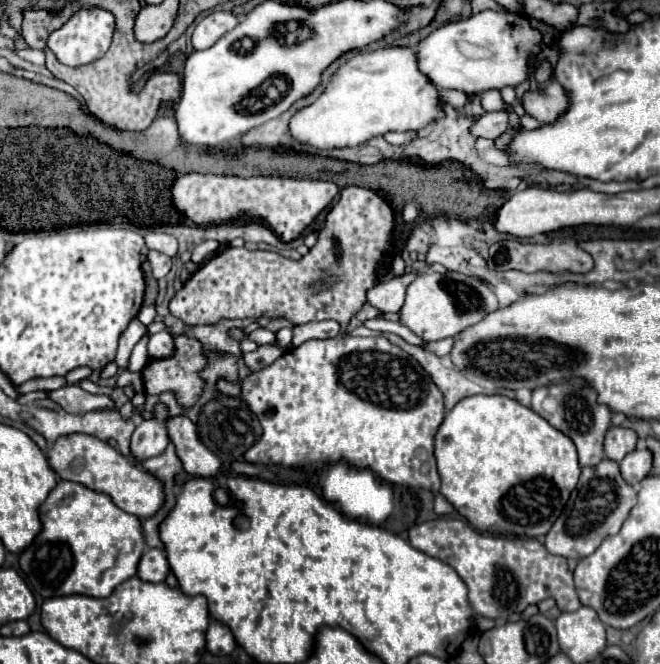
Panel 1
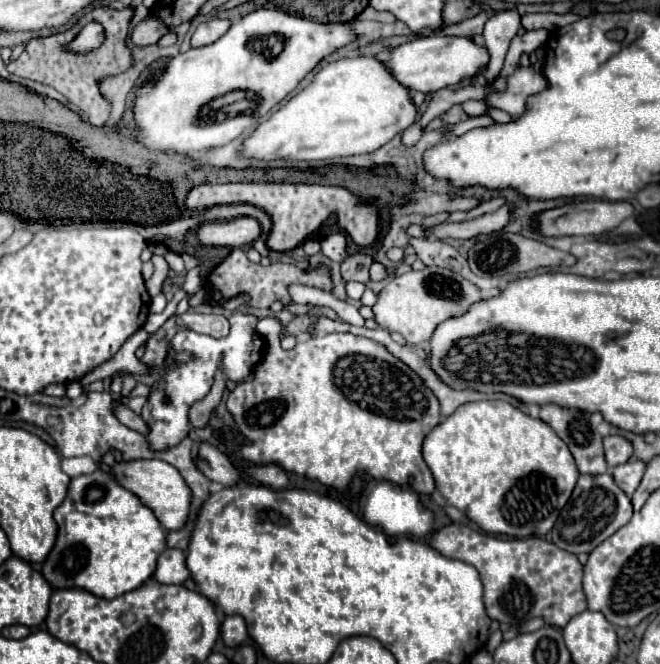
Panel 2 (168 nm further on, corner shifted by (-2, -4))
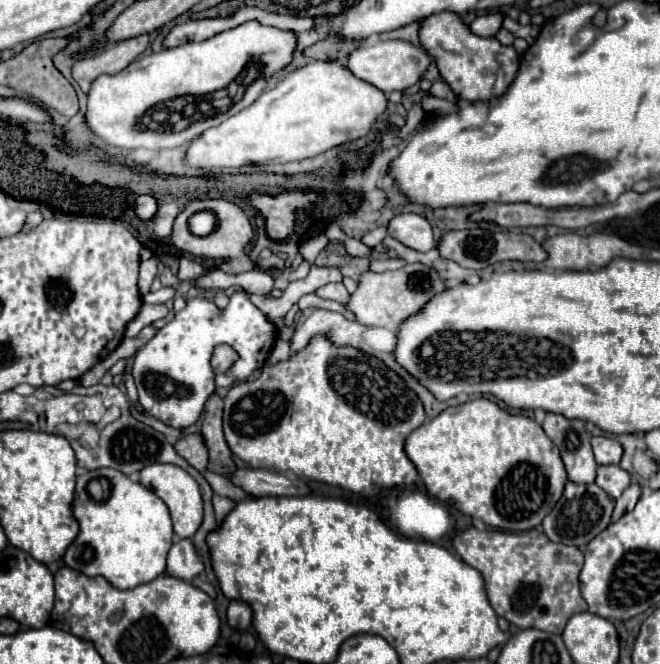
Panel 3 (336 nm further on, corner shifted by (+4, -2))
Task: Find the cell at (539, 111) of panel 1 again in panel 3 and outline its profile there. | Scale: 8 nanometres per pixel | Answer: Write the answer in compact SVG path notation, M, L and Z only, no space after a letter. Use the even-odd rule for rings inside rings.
M441 11L425 17L419 23L421 45L437 61L437 67L445 83L463 101L477 103L501 97L515 81L519 71L519 55L513 47L503 47L497 39L485 39L473 35L469 25L453 11Z

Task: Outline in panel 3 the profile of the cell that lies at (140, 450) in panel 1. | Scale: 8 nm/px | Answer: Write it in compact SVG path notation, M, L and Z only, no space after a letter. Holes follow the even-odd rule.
M237 291L231 295L229 305L225 307L225 311L219 315L219 309L215 307L213 301L207 299L189 299L187 307L183 309L183 313L175 315L163 329L159 329L155 333L155 337L143 345L137 355L135 355L135 363L133 363L133 381L137 385L139 391L139 401L141 401L141 409L143 415L147 417L155 417L159 421L165 421L169 427L175 429L185 429L189 425L195 423L195 419L201 415L203 405L207 401L207 397L215 391L215 373L209 365L213 347L217 343L227 343L227 345L235 345L235 351L241 359L249 361L249 377L255 369L259 369L263 363L261 359L269 357L269 351L275 343L275 327L265 319L265 315L247 299L247 295L243 291Z

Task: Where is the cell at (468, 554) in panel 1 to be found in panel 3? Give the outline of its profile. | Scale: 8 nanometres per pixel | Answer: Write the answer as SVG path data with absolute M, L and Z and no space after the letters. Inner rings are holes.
M469 527L453 537L453 549L467 565L481 571L493 611L519 629L533 627L561 635L565 621L569 621L573 613L587 609L577 579L583 569L583 553L577 547L549 541L545 533L537 529L529 533L505 533L495 529L477 533L477 529Z

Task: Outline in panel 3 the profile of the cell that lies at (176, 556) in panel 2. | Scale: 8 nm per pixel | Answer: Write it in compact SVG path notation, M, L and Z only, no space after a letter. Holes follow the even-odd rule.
M183 539L169 549L165 573L183 581L191 581L201 571L203 571L203 563L199 561L191 539Z

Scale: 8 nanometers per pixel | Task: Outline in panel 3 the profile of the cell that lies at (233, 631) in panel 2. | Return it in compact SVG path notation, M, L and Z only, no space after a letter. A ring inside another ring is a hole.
M231 601L229 609L227 609L227 625L231 629L237 629L237 631L247 631L249 625L251 625L251 609L249 605L245 605L243 601Z

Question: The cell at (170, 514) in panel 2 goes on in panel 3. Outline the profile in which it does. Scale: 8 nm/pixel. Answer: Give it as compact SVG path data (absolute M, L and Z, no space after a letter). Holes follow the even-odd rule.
M157 463L157 465L147 465L141 469L139 473L139 483L147 489L151 489L169 509L171 521L173 521L173 531L179 537L193 537L193 533L197 531L197 527L201 525L203 519L203 501L201 501L201 489L195 483L195 479L183 471L177 465L165 465L165 463Z

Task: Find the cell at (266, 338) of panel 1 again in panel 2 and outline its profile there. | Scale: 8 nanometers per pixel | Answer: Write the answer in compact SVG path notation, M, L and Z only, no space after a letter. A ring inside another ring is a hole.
M181 313L177 319L183 319L185 327L205 333L211 337L225 337L229 333L229 321L225 315L215 315L215 313Z

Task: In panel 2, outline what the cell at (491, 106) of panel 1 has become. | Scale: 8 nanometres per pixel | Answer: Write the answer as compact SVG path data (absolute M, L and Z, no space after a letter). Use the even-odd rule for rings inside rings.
M513 9L499 11L487 19L483 29L483 43L489 51L489 65L487 65L489 81L493 81L493 77L501 71L509 43L515 37L519 27L521 27L521 15Z

